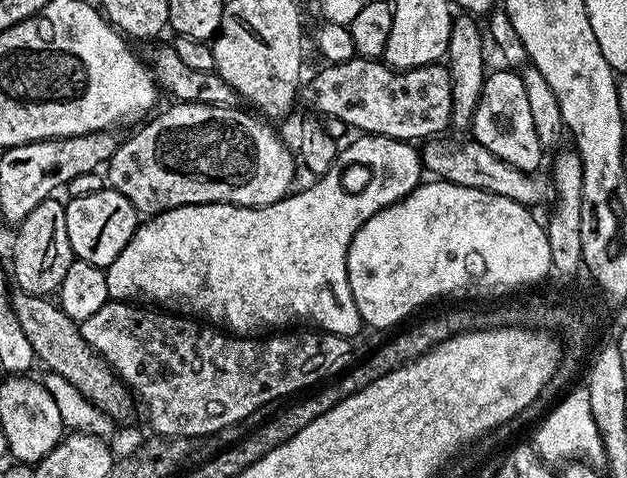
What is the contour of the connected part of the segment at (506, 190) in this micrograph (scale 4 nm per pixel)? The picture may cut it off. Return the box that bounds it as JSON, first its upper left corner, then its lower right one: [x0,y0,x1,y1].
[422,135,553,207]

